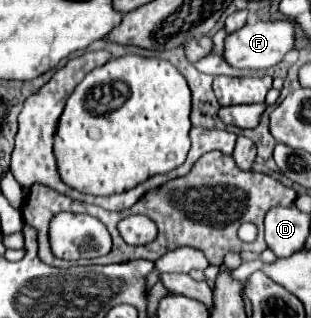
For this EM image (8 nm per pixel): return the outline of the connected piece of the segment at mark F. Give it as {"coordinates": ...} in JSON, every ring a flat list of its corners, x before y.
{"coordinates":[[257,21,247,23,235,33,227,33,223,59,235,69,261,71,277,65,283,59,283,55,291,49,293,49,293,25,289,21]]}

